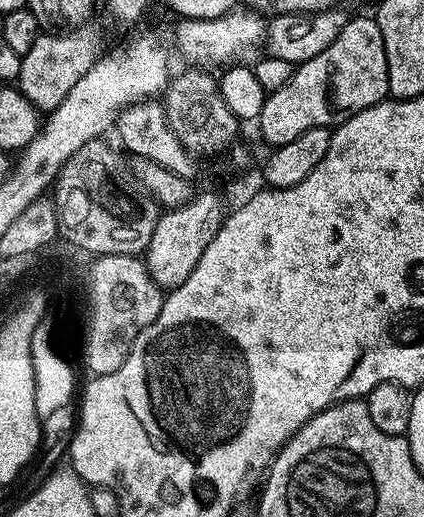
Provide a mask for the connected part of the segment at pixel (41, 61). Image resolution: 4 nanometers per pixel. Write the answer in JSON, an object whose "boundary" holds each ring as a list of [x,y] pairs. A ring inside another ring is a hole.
{"boundary":[[[83,24],[66,32],[40,33],[33,48],[29,48],[29,52],[21,55],[17,89],[35,105],[36,110],[40,112],[56,110],[61,100],[69,96],[73,84],[77,84],[77,80],[81,80],[81,76],[85,76],[85,72],[89,72],[89,68],[93,68],[93,64],[101,56],[104,49],[103,38],[88,26]]]}

